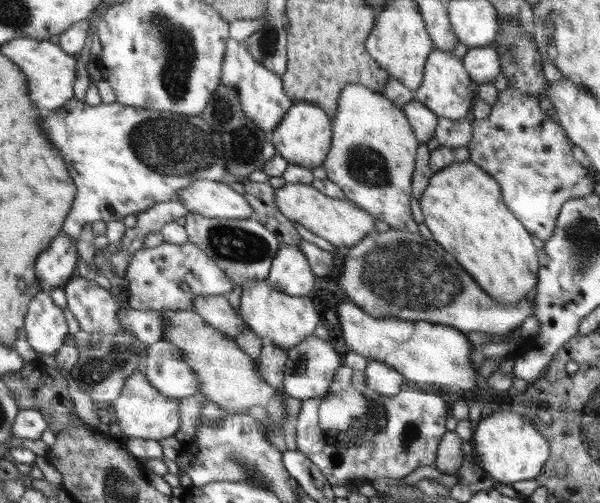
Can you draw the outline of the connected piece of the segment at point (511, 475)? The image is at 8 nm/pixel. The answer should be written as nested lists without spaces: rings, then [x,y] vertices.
[[[514,411],[495,413],[474,423],[471,441],[474,445],[473,456],[479,465],[502,484],[535,479],[550,455],[548,440],[544,439],[537,426]]]

